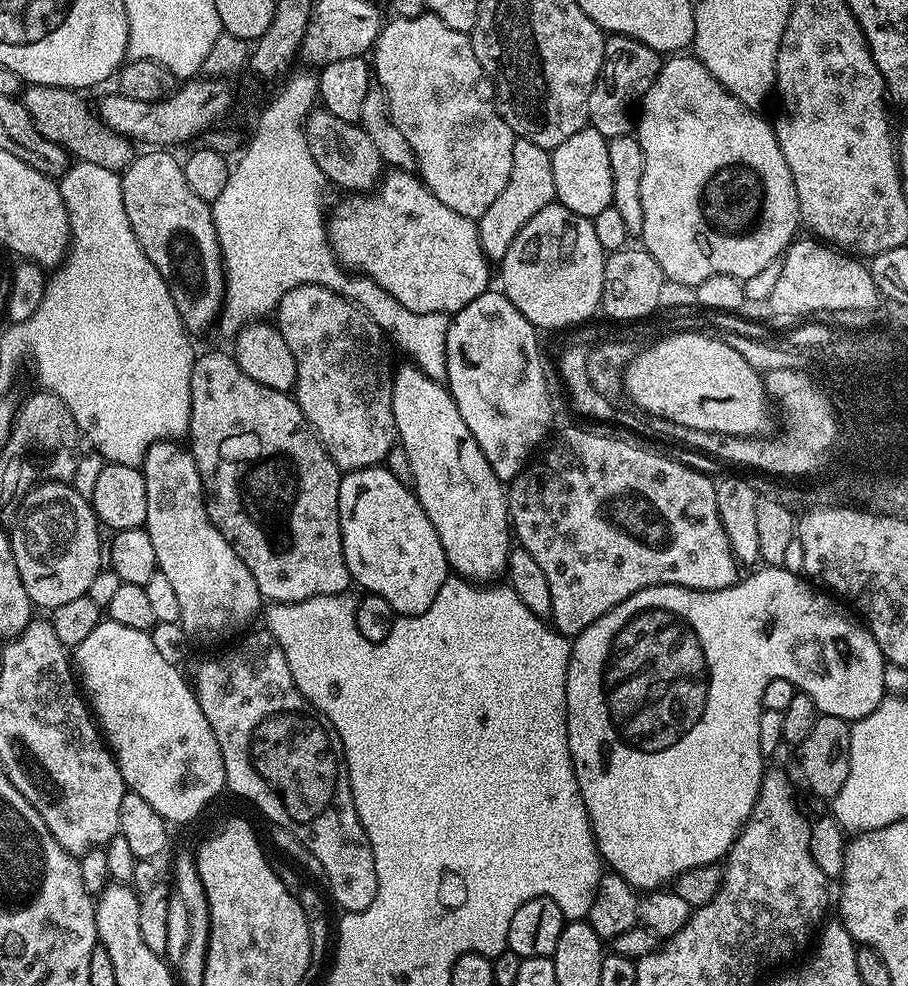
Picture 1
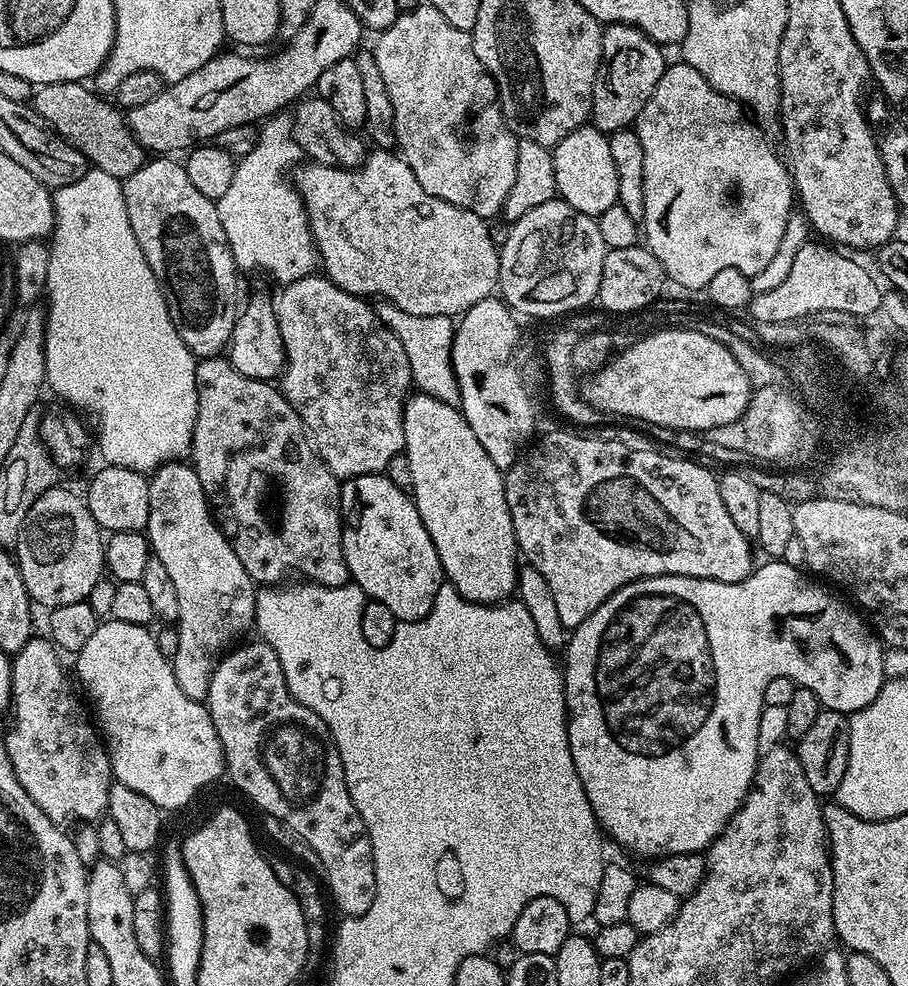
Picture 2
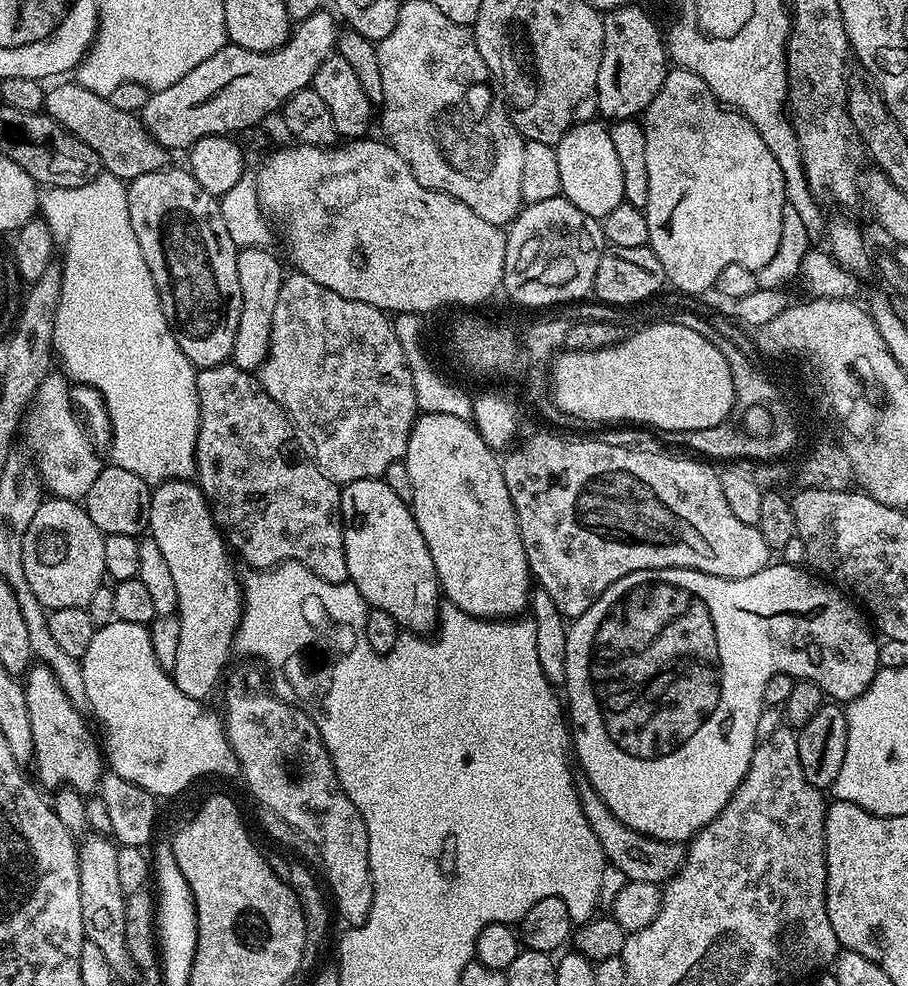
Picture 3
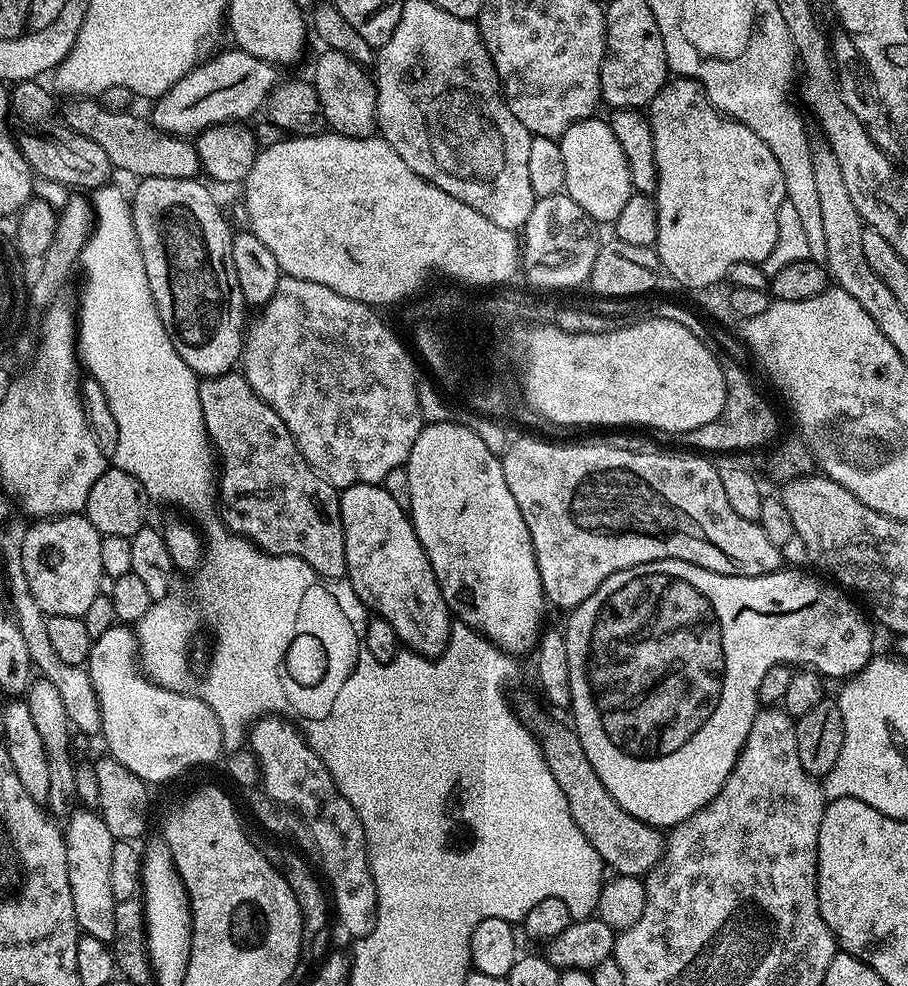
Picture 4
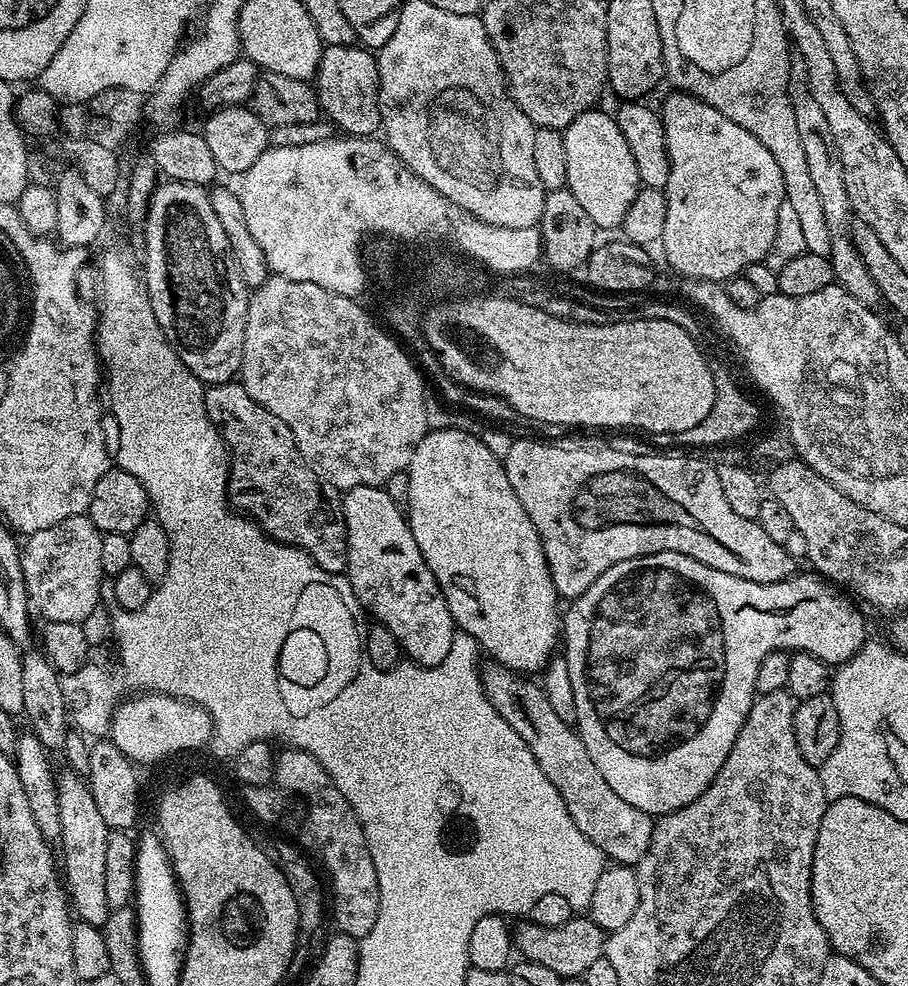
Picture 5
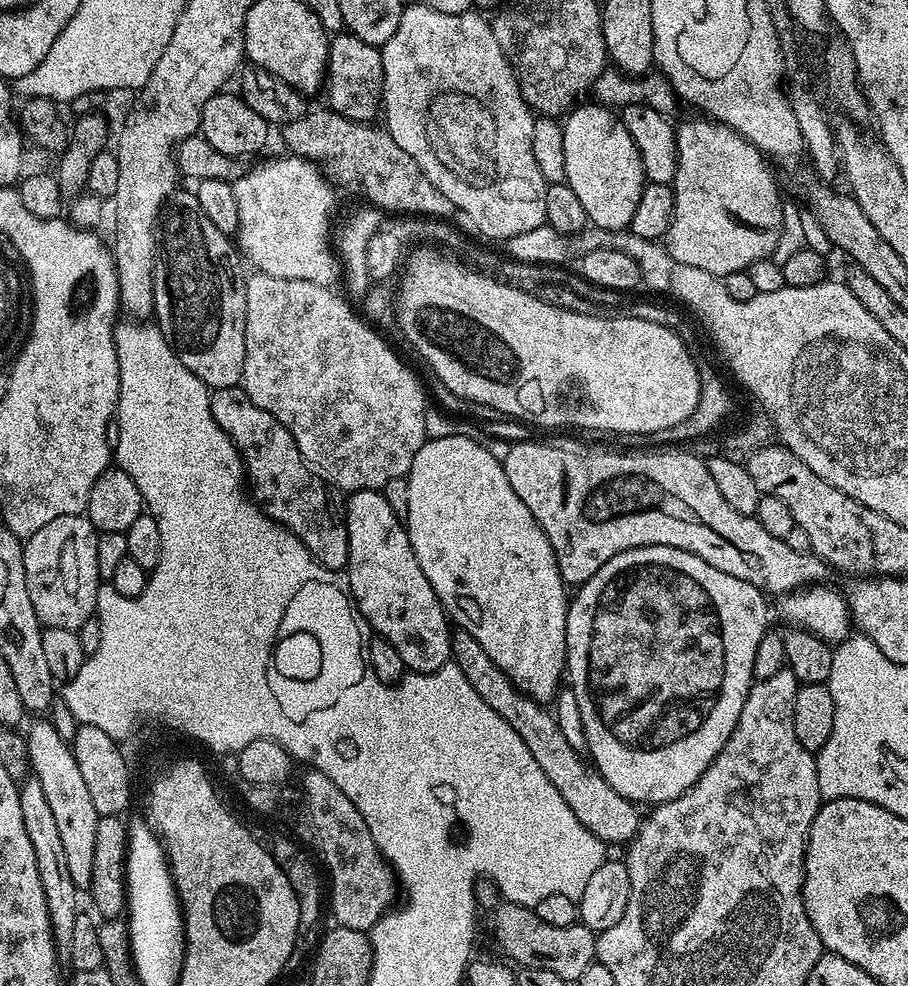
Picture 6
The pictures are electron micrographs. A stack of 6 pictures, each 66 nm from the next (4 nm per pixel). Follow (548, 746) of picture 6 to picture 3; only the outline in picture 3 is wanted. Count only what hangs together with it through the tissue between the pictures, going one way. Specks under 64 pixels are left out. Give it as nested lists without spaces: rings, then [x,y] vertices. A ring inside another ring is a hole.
[[[587,782],[581,783],[578,791],[582,814],[586,818],[586,822],[590,822],[590,830],[594,830],[594,838],[598,838],[598,842],[602,846],[605,861],[622,870],[627,881],[650,882],[663,886],[680,871],[686,855],[683,843],[656,840],[652,836],[643,836],[641,832],[630,830],[630,826],[626,826],[608,809],[606,802],[602,802],[602,798]]]

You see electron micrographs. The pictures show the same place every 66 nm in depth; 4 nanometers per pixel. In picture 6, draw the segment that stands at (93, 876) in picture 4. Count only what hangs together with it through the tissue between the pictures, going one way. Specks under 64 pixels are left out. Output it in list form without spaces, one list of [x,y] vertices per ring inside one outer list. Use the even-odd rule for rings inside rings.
[[[40,718],[32,729],[27,729],[28,762],[31,773],[38,782],[42,782],[42,790],[46,794],[46,802],[54,813],[58,834],[62,841],[62,850],[66,853],[66,866],[70,870],[70,882],[74,882],[77,890],[87,890],[90,886],[90,878],[94,874],[94,837],[98,830],[100,815],[94,810],[94,802],[90,799],[90,793],[86,791],[86,782],[78,770],[78,762],[72,753],[72,745],[58,734],[58,730],[51,719]]]

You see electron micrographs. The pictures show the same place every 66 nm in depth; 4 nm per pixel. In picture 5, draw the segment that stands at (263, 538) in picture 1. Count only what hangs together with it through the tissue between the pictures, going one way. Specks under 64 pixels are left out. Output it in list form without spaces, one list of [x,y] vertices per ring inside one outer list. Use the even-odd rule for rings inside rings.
[[[229,382],[205,387],[204,405],[210,422],[220,432],[224,446],[228,449],[228,502],[273,540],[300,548],[322,570],[343,573],[348,567],[348,531],[344,521],[344,506],[341,489],[326,482],[306,462],[294,442],[294,434],[286,427],[286,422],[274,418],[266,406],[258,406],[250,394],[246,394],[243,384]]]

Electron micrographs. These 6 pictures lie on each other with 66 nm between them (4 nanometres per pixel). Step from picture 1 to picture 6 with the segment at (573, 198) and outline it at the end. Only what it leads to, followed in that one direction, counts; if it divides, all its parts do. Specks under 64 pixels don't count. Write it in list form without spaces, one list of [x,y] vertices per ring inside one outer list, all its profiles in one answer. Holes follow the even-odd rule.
[[[591,103],[573,107],[562,120],[566,142],[566,183],[574,194],[578,194],[582,210],[586,210],[589,221],[596,228],[618,232],[631,225],[638,198],[642,198],[646,183],[642,158],[619,115],[611,107]]]

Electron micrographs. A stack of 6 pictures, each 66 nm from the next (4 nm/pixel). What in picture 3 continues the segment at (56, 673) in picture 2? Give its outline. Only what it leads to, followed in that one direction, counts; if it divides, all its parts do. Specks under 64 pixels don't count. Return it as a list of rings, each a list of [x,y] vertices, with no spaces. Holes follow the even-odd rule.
[[[37,663],[28,669],[24,693],[26,706],[30,710],[30,730],[34,730],[32,759],[34,769],[36,768],[35,779],[49,790],[65,787],[73,788],[81,794],[95,793],[105,771],[106,760],[102,755],[102,744],[97,733],[88,729],[88,724],[80,713],[83,711],[70,702],[66,690],[62,690],[57,682],[56,675],[43,663]]]

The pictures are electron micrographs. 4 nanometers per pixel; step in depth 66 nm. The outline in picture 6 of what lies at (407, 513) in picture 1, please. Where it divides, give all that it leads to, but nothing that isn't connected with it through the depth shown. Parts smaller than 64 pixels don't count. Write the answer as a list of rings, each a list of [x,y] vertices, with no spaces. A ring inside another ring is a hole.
[[[380,490],[351,493],[346,500],[344,517],[350,542],[346,579],[357,612],[363,614],[369,629],[379,639],[390,642],[390,646],[398,650],[409,673],[437,672],[452,660],[450,617],[444,611],[444,605],[441,604],[434,586],[430,586],[430,578],[426,578],[426,574],[422,574],[422,566],[418,566],[418,558],[410,546],[407,527],[396,517],[394,510],[390,510],[390,502],[386,502],[383,491]]]

